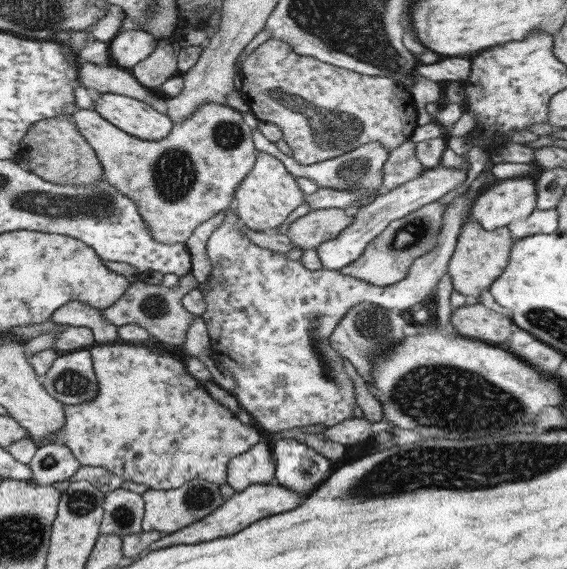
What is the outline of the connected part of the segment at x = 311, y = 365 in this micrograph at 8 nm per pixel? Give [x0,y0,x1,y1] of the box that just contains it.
[201,189,472,433]

